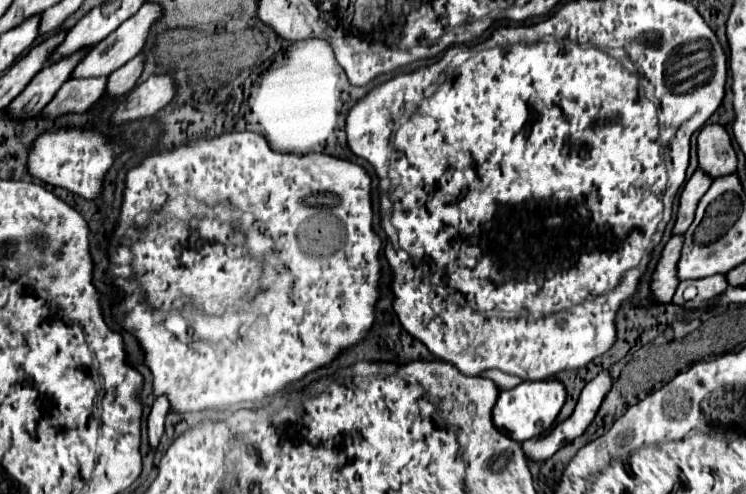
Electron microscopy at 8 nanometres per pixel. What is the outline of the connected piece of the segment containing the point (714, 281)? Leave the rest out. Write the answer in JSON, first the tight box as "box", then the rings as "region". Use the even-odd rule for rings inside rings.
{"box":[673,274,729,304],"region":[[[715,274],[715,276],[707,276],[707,278],[699,278],[699,280],[683,280],[673,296],[673,302],[677,304],[685,304],[687,300],[683,298],[683,292],[687,286],[695,286],[697,288],[697,296],[693,300],[689,300],[691,304],[701,304],[701,302],[707,302],[711,298],[717,298],[721,292],[725,292],[725,288],[729,286],[727,284],[727,278],[725,274]]]}

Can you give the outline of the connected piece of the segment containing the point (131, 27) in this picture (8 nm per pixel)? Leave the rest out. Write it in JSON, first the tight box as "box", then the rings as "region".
{"box":[73,2,163,78],"region":[[[153,2],[143,4],[143,8],[139,8],[139,12],[135,16],[131,16],[131,20],[123,22],[111,36],[107,36],[107,40],[101,40],[99,44],[95,44],[95,48],[89,50],[89,54],[73,70],[73,76],[79,76],[79,78],[109,76],[111,72],[115,72],[117,68],[127,64],[133,56],[137,56],[143,50],[143,46],[145,46],[145,42],[149,38],[151,26],[157,24],[161,18],[163,18],[163,6],[161,4],[153,4]]]}

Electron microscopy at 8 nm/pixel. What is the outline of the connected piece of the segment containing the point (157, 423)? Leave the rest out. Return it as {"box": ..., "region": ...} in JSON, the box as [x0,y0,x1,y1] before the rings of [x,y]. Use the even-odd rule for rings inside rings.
{"box":[147,396,169,448],"region":[[[157,396],[155,402],[153,402],[153,408],[151,408],[151,414],[147,418],[147,428],[149,428],[149,444],[151,448],[157,448],[159,444],[159,438],[163,434],[163,424],[165,424],[165,418],[167,418],[167,412],[169,412],[169,400],[167,396]]]}

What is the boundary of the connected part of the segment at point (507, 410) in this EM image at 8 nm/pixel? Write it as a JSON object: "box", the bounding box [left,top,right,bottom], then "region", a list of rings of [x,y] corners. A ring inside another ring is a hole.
{"box":[495,380,567,442],"region":[[[543,380],[543,382],[521,382],[511,390],[503,390],[495,404],[495,424],[503,428],[513,440],[525,442],[549,430],[563,408],[567,398],[565,384],[559,380]]]}

